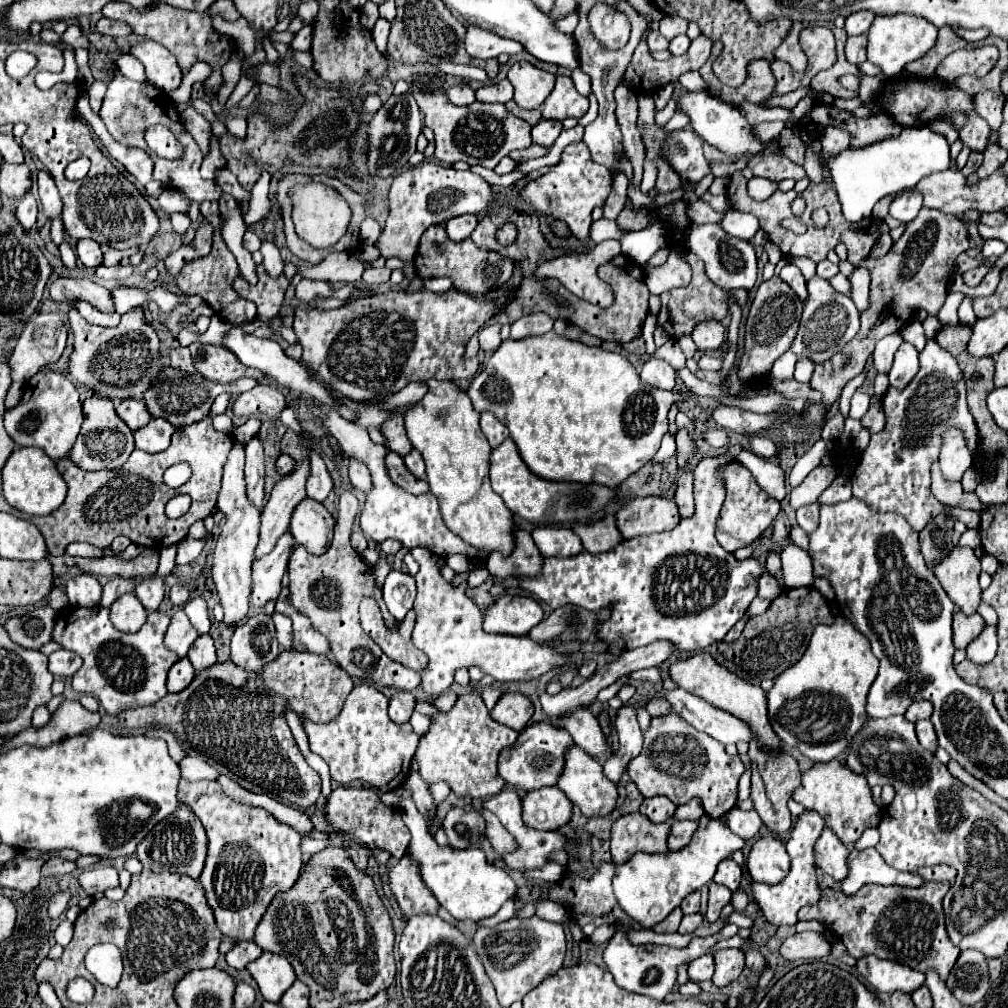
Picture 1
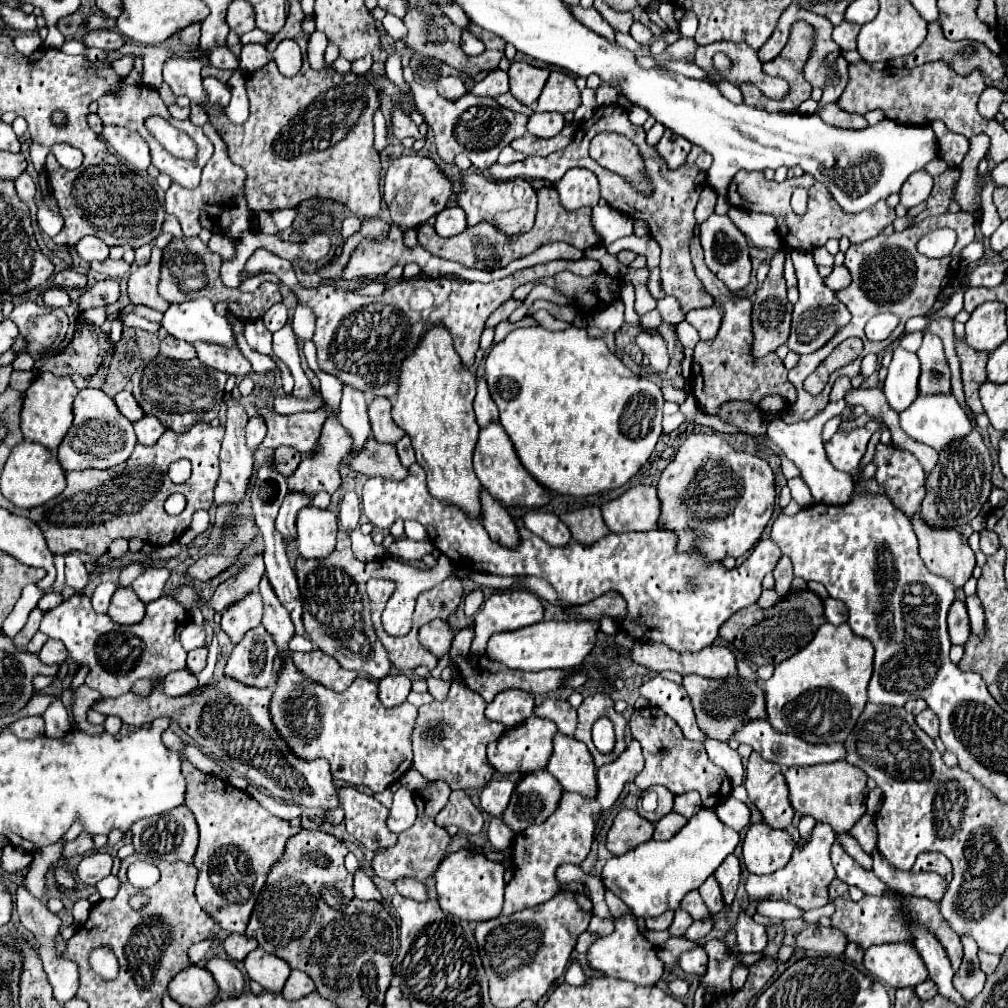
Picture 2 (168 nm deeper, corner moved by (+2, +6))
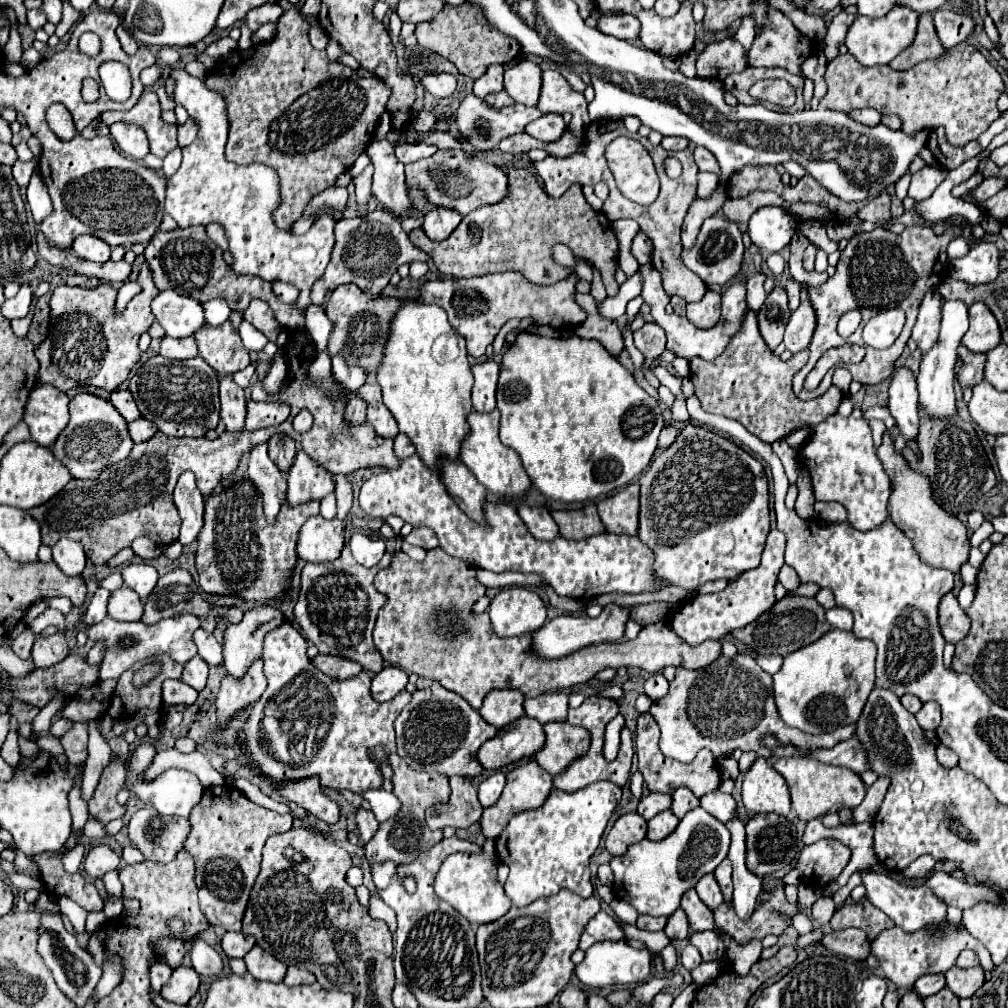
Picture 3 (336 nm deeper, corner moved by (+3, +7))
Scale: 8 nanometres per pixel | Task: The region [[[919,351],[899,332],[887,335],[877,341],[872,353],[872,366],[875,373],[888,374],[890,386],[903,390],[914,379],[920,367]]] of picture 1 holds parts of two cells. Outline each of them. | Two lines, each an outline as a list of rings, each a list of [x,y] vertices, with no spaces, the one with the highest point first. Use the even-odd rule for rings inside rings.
[[[899,332],[887,335],[880,341],[877,341],[875,350],[872,353],[872,366],[875,373],[889,374],[894,360],[895,353],[899,350],[899,346],[904,342],[904,338]]]
[[[904,341],[894,355],[891,371],[888,378],[890,386],[903,390],[907,383],[914,379],[920,367],[918,361],[919,351],[908,341]]]

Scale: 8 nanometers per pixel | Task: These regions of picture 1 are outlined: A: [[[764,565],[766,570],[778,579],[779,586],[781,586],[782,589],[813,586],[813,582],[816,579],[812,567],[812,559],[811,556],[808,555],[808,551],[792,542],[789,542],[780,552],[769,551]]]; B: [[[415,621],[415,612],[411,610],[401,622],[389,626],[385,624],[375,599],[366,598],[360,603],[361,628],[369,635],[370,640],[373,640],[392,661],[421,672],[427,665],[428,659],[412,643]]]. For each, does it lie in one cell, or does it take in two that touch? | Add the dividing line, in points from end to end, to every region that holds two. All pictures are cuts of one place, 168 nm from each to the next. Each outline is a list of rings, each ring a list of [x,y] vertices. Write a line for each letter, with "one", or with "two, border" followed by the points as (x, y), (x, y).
A: two, border (780, 552), (781, 578), (784, 588)
B: one

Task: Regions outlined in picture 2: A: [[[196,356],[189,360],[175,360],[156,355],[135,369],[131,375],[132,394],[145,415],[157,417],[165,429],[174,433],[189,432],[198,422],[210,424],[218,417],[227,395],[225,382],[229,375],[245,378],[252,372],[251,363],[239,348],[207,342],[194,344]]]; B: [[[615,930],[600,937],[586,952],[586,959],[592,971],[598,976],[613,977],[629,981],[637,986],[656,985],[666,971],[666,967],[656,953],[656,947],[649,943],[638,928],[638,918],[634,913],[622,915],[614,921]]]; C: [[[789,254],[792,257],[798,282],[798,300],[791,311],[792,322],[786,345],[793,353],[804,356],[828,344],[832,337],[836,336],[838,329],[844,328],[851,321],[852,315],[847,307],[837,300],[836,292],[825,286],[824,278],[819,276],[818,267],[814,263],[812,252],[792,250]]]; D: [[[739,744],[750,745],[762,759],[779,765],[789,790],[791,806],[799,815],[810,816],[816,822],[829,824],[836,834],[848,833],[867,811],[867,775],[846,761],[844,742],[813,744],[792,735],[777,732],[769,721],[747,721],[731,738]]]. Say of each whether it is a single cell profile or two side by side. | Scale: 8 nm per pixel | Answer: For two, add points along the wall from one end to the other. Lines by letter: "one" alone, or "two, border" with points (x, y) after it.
A: two, border (195, 356), (211, 368), (222, 370), (229, 374)
B: one
C: one
D: two, border (845, 760), (841, 759), (814, 765), (793, 765), (788, 766), (783, 771)

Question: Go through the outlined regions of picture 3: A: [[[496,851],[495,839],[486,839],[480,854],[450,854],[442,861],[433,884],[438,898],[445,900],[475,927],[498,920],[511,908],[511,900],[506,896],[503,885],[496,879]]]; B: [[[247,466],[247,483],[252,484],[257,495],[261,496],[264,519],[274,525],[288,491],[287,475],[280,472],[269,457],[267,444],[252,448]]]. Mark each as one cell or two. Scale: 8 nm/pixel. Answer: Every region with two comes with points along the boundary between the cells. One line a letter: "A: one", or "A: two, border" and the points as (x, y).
A: one
B: one

